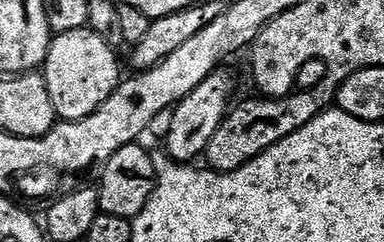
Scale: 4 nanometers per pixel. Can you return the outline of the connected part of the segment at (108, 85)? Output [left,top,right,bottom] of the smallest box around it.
[43,27,122,121]

